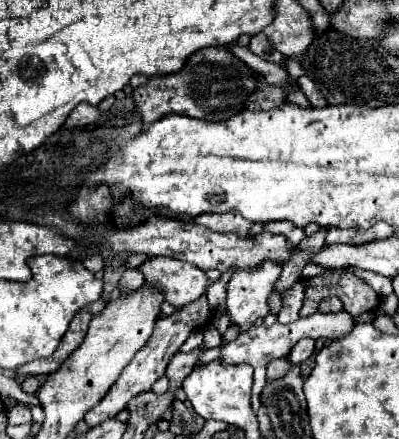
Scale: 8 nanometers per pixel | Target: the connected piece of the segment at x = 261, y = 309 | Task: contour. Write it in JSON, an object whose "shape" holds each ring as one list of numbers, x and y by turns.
{"shape":[[263,262,259,270,237,270,227,284,227,314,231,322,247,330,251,322,267,316,269,296,279,280,281,266]]}

